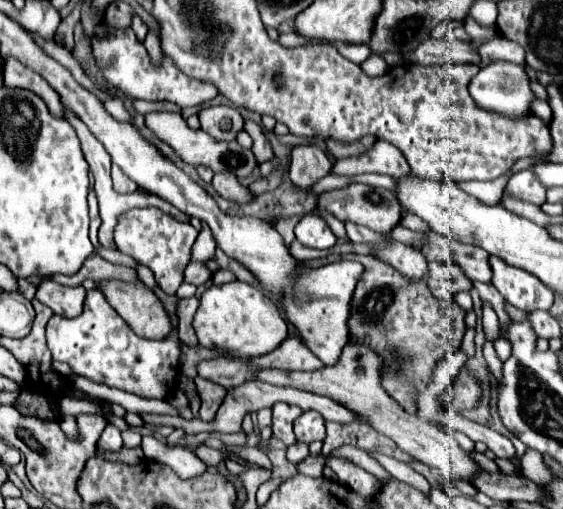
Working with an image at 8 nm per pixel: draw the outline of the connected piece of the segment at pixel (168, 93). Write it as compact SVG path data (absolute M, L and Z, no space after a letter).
M130 28L114 32L108 40L94 40L92 48L94 48L96 62L104 68L106 80L112 82L116 88L122 88L126 94L132 94L134 98L152 100L152 102L166 100L166 102L172 102L184 108L184 106L204 104L218 94L212 84L198 82L198 80L184 76L180 70L176 70L172 60L166 56L164 56L162 66L152 66L144 44L136 38L136 34Z

